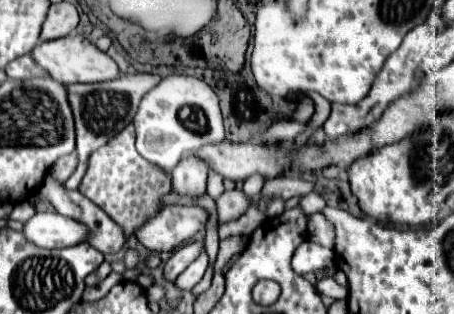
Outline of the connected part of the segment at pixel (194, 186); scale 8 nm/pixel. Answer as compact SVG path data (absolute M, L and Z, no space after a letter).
M183 157L171 171L173 191L181 197L201 197L207 193L207 165L197 157Z

